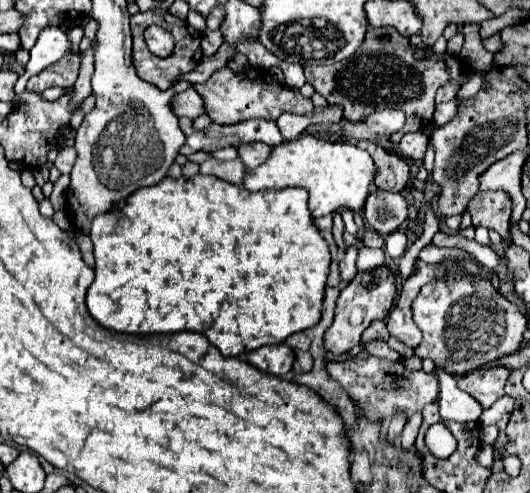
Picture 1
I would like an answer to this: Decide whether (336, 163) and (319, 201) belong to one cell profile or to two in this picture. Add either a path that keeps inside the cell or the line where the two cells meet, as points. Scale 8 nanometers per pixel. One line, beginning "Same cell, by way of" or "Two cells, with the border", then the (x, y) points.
Same cell, by way of (324, 181)

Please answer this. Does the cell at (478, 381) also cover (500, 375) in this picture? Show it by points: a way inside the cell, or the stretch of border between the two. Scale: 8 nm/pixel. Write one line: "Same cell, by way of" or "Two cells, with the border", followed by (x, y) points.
Same cell, by way of (477, 383)

